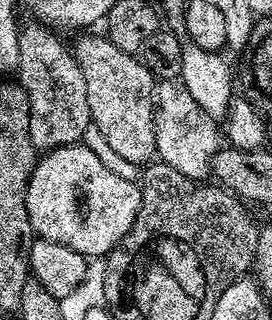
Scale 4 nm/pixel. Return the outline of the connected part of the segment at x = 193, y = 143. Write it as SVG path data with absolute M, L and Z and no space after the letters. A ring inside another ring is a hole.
M163 81L157 87L154 131L160 161L189 178L202 180L210 174L210 161L220 149L220 126L204 108L200 108L200 104L196 104L196 100L192 100L185 86Z

